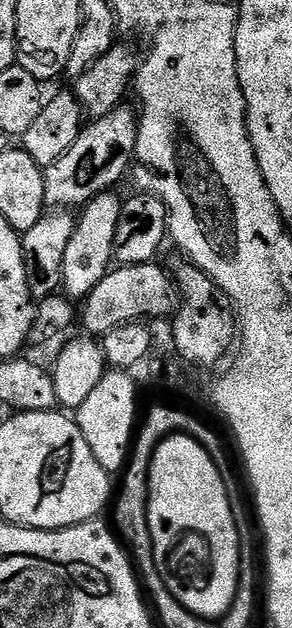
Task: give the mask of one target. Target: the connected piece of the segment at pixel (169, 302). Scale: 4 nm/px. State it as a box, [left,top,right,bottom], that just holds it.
[83,262,178,338]

